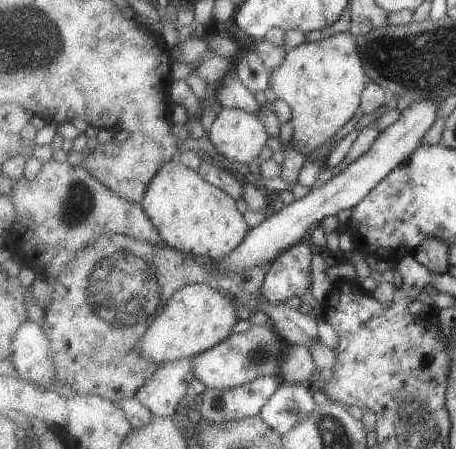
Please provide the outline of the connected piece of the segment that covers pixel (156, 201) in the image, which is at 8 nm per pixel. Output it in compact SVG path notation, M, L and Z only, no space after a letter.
M168 161L155 174L141 203L167 245L215 263L234 252L250 233L234 196L179 161Z

